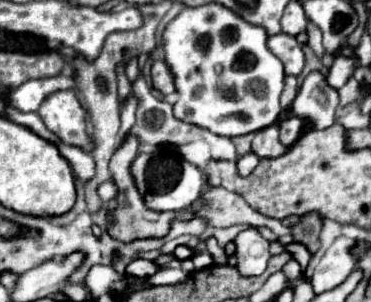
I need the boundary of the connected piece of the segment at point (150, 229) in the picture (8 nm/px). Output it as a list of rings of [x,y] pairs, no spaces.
[[[128,133],[122,141],[122,145],[116,149],[116,153],[112,155],[112,161],[110,161],[110,173],[118,185],[118,207],[116,207],[116,213],[112,215],[110,219],[110,235],[114,235],[116,239],[120,241],[132,241],[132,239],[142,239],[142,237],[162,237],[168,233],[168,227],[170,227],[170,219],[174,219],[172,213],[158,213],[158,211],[152,211],[144,205],[144,201],[140,201],[140,191],[136,187],[136,181],[134,181],[134,175],[130,171],[132,167],[132,161],[138,157],[138,137],[134,133]]]

